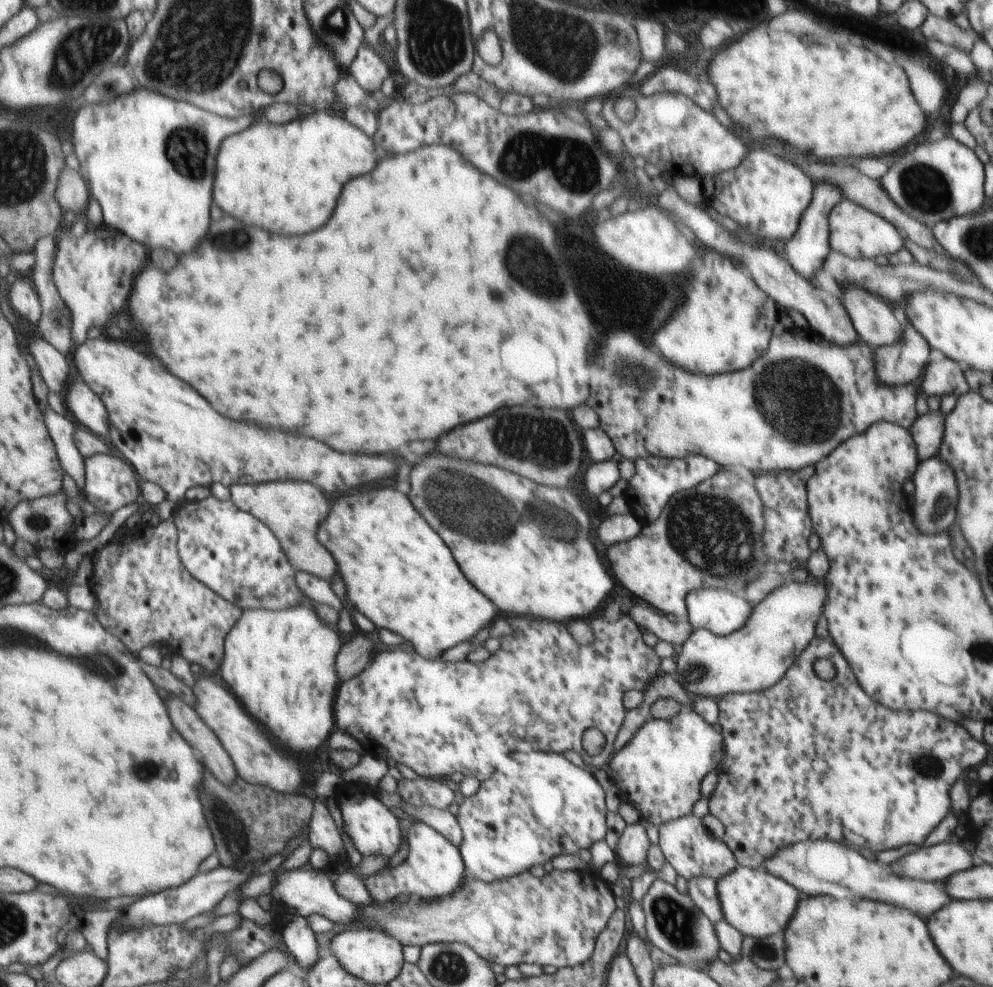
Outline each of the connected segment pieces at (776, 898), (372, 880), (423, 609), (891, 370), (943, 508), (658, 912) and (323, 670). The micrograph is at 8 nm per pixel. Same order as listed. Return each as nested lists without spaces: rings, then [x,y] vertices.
[[[738,865],[733,871],[728,872],[716,881],[716,893],[722,910],[722,918],[739,932],[742,936],[751,936],[759,941],[768,936],[781,933],[783,926],[789,920],[789,914],[793,914],[797,900],[801,898],[801,894],[797,894],[794,885],[789,886],[783,879],[768,873],[762,866],[757,868],[749,868]]]
[[[421,821],[409,825],[406,838],[407,856],[400,864],[383,867],[362,878],[362,883],[375,903],[387,903],[398,897],[445,898],[462,888],[465,864],[455,844]]]
[[[359,488],[341,496],[331,506],[327,520],[323,520],[318,537],[333,556],[337,554],[339,572],[349,588],[351,606],[377,628],[403,636],[415,652],[423,652],[423,658],[437,658],[443,650],[463,642],[463,638],[471,638],[479,626],[487,626],[495,616],[495,606],[463,578],[439,536],[395,488]]]
[[[907,324],[907,336],[891,348],[875,350],[875,376],[883,386],[903,386],[915,382],[927,363],[926,340]]]
[[[931,458],[925,460],[923,466],[915,468],[915,476],[911,478],[913,482],[913,508],[911,516],[915,520],[915,526],[921,534],[935,534],[945,530],[955,516],[955,500],[957,500],[957,488],[953,482],[953,472],[947,464]]]
[[[654,879],[640,900],[645,917],[646,940],[661,952],[677,960],[680,965],[704,970],[704,965],[717,959],[719,943],[713,923],[695,906],[688,893],[679,893],[674,886]]]
[[[311,604],[281,612],[245,609],[242,618],[227,635],[226,654],[219,673],[231,686],[235,696],[239,696],[247,712],[255,716],[259,722],[263,722],[273,732],[273,736],[277,736],[279,742],[287,744],[285,748],[293,750],[295,754],[311,754],[313,750],[323,746],[323,742],[335,728],[333,704],[339,686],[335,660],[337,654],[341,652],[341,646],[343,646],[341,636],[319,620]]]

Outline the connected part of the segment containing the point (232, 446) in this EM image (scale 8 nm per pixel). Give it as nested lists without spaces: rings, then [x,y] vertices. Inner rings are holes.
[[[91,338],[75,350],[75,368],[85,384],[95,390],[95,394],[105,400],[111,412],[111,444],[121,452],[125,460],[139,472],[140,478],[151,480],[165,489],[170,500],[177,507],[186,501],[186,492],[193,487],[209,487],[215,482],[230,488],[234,484],[256,485],[275,481],[300,480],[318,485],[326,494],[349,492],[351,486],[363,486],[369,482],[383,482],[393,478],[397,464],[387,456],[365,456],[365,454],[341,454],[325,446],[319,440],[291,436],[275,430],[261,430],[259,426],[249,426],[233,422],[219,412],[189,384],[173,376],[159,360],[127,346],[121,340]]]

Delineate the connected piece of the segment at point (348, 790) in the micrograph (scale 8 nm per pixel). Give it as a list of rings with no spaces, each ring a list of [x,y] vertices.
[[[346,783],[344,786],[345,798],[340,804],[340,810],[343,818],[345,832],[350,837],[351,843],[355,850],[361,856],[369,856],[369,854],[382,853],[388,855],[389,859],[399,846],[399,828],[397,828],[397,820],[395,816],[369,792],[363,792],[353,783]]]

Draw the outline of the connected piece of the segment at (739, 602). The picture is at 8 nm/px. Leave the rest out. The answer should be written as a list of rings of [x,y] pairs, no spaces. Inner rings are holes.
[[[698,588],[685,596],[685,620],[693,629],[706,629],[715,637],[724,637],[741,628],[749,619],[752,605],[731,591]]]

